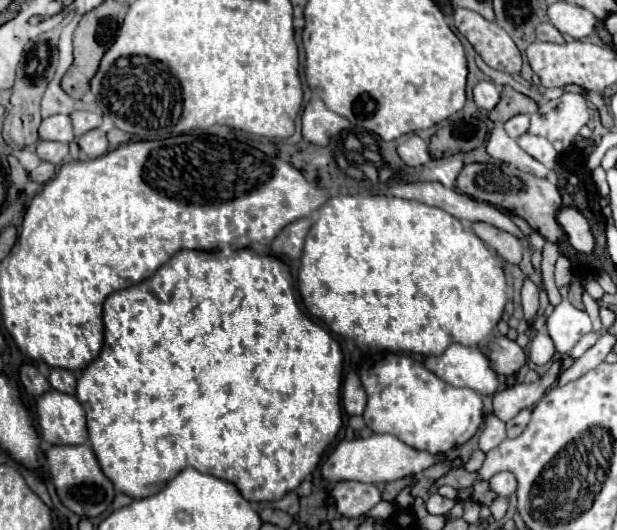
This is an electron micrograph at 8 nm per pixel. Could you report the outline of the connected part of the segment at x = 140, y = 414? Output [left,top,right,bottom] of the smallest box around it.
[77,247,343,501]

